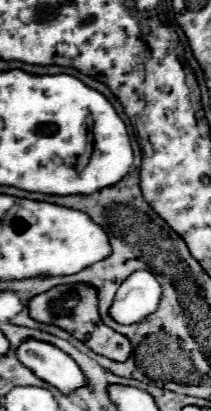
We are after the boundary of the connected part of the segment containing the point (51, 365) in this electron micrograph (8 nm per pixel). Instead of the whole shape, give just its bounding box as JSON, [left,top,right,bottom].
[16,340,88,394]

